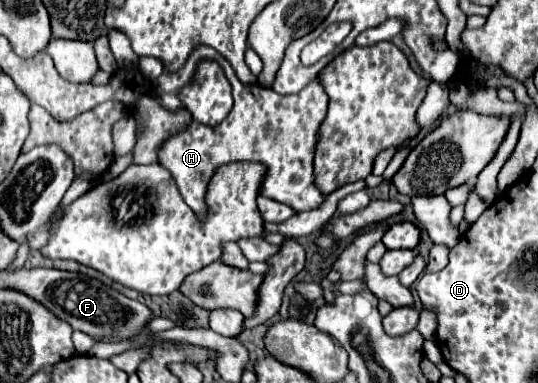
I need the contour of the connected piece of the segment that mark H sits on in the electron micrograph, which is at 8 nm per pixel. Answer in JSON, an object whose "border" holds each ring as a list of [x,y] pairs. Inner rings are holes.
{"border":[[[196,47],[190,53],[190,59],[186,59],[182,71],[162,73],[152,83],[152,97],[168,111],[184,109],[184,103],[180,101],[178,93],[184,85],[190,83],[190,77],[194,75],[194,69],[200,59],[214,59],[224,69],[232,85],[234,107],[222,123],[208,127],[198,121],[190,121],[184,129],[164,139],[162,147],[158,147],[158,163],[170,171],[186,205],[190,205],[198,215],[198,219],[204,221],[208,215],[204,197],[214,171],[226,163],[252,161],[252,163],[262,163],[266,167],[266,179],[262,179],[264,183],[260,191],[262,197],[276,199],[284,205],[290,205],[294,211],[310,211],[318,207],[324,197],[314,185],[312,157],[314,157],[314,147],[318,143],[319,127],[328,108],[328,97],[320,81],[314,79],[304,91],[296,95],[278,95],[276,91],[268,91],[258,83],[244,85],[234,75],[234,69],[230,67],[230,63],[226,63],[226,59],[222,59],[218,51],[212,51],[212,47]]]}

